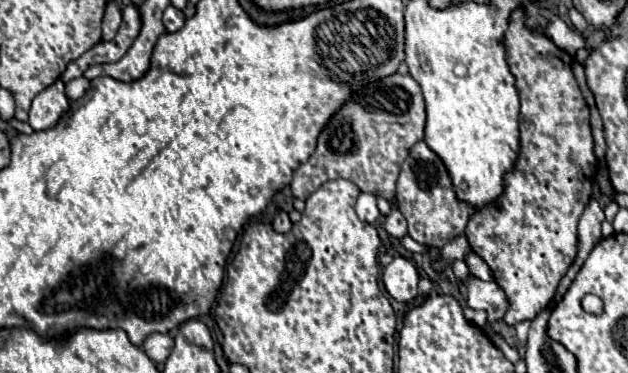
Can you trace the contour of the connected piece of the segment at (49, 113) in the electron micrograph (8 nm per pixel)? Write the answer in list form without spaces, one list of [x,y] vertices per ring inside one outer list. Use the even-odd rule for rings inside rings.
[[[55,81],[51,87],[47,87],[45,91],[41,91],[29,109],[29,125],[35,131],[43,131],[47,127],[55,125],[55,119],[59,119],[59,115],[63,115],[63,111],[67,111],[69,101],[63,95],[65,85],[63,81]]]

